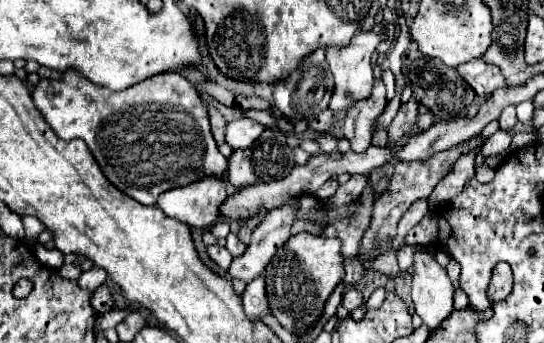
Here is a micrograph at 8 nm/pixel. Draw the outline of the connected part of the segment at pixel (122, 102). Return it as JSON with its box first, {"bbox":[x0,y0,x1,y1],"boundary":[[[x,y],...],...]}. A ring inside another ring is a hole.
{"bbox":[32,72,228,206],"boundary":[[[64,72],[60,80],[42,78],[34,88],[32,98],[60,138],[84,140],[106,178],[118,190],[122,190],[124,194],[128,194],[144,206],[154,206],[162,192],[192,184],[202,176],[226,178],[228,160],[218,152],[218,146],[212,138],[206,106],[192,82],[188,82],[180,72],[160,72],[158,76],[142,80],[122,92],[98,88],[90,84],[90,80],[86,80],[84,76],[78,76],[76,72]]]}

